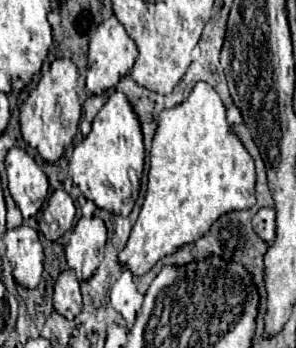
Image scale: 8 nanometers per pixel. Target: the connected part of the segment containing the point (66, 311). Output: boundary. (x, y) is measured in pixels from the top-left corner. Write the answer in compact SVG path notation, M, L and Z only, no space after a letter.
M63 270L59 274L59 278L55 282L53 306L67 320L73 320L81 312L81 292L79 292L79 280L77 280L75 272Z

